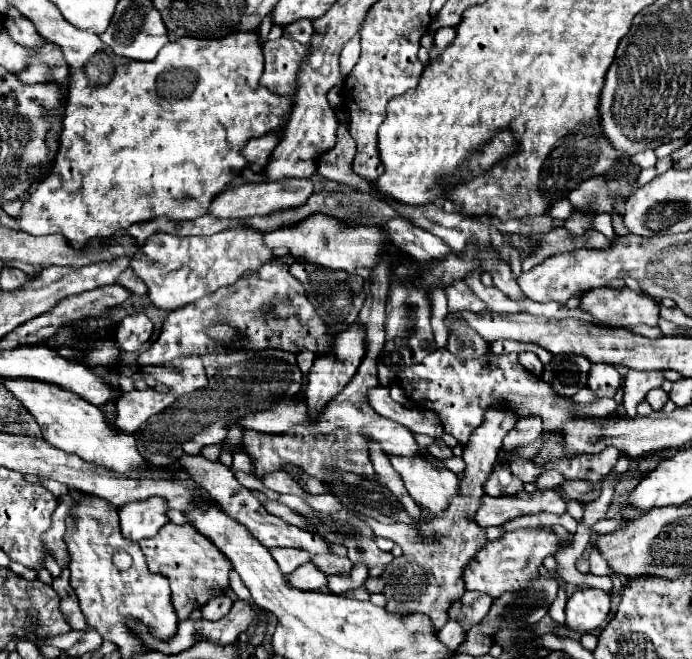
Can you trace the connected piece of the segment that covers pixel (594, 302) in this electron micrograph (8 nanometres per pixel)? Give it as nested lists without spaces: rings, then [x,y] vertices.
[[[595,288],[581,296],[581,310],[607,326],[657,326],[659,306],[647,294],[637,294],[631,288]]]

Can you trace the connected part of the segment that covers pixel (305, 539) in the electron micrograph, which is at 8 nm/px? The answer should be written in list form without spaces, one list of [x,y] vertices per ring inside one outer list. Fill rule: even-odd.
[[[183,454],[179,456],[177,460],[179,466],[183,466],[183,470],[189,470],[191,478],[205,488],[207,494],[211,494],[211,498],[215,498],[219,502],[219,506],[231,516],[235,518],[237,522],[241,522],[243,526],[247,526],[247,530],[265,546],[265,548],[275,548],[275,546],[291,546],[291,548],[305,548],[307,552],[311,554],[323,554],[323,552],[329,552],[325,542],[313,538],[309,532],[297,528],[297,526],[291,526],[287,522],[283,522],[281,518],[269,514],[263,504],[245,488],[237,482],[237,478],[233,476],[233,472],[223,466],[221,462],[211,462],[203,456],[189,456],[189,454]]]

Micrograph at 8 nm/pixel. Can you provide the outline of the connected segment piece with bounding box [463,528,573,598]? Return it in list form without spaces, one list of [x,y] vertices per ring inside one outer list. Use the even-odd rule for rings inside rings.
[[[525,528],[525,530],[505,532],[499,540],[487,542],[471,560],[471,564],[463,574],[465,588],[489,594],[491,598],[499,598],[503,592],[525,590],[529,582],[541,576],[539,568],[543,566],[543,560],[547,556],[555,556],[563,546],[571,544],[573,544],[573,534],[571,540],[561,540],[557,532],[547,528]]]

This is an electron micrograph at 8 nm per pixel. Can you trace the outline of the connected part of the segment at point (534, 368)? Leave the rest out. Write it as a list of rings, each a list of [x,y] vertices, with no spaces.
[[[521,352],[521,354],[519,354],[519,364],[521,364],[525,370],[533,372],[535,376],[541,376],[541,372],[543,372],[543,364],[541,364],[541,360],[537,358],[537,354],[533,354],[533,352]]]

